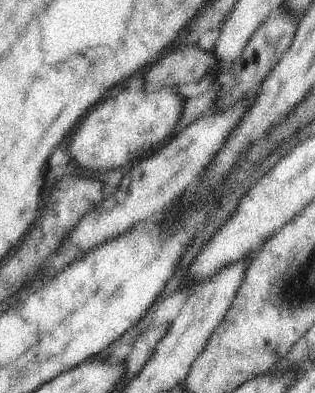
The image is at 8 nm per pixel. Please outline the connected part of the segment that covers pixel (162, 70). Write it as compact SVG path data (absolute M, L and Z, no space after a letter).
M197 44L185 50L177 50L167 54L161 62L157 62L147 74L145 92L157 92L165 86L187 86L191 82L199 82L204 73L215 64L213 55L204 51Z

